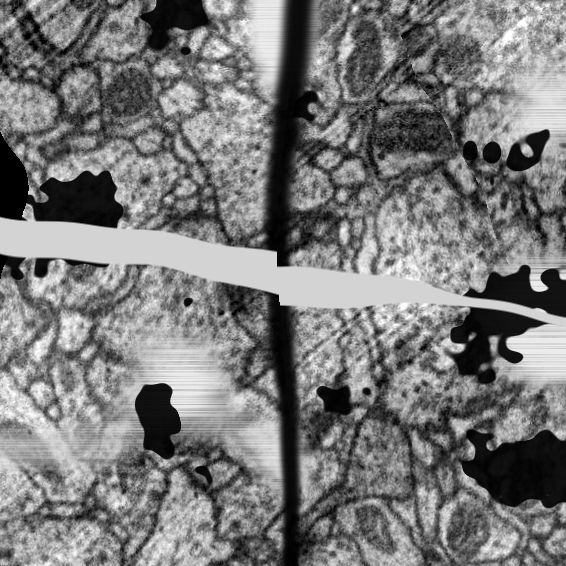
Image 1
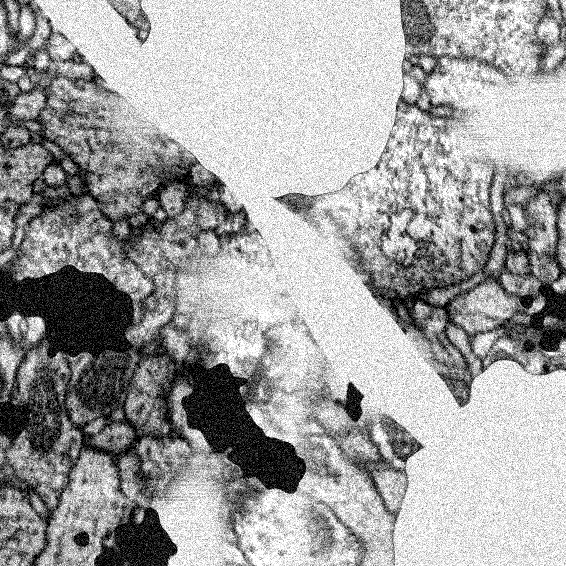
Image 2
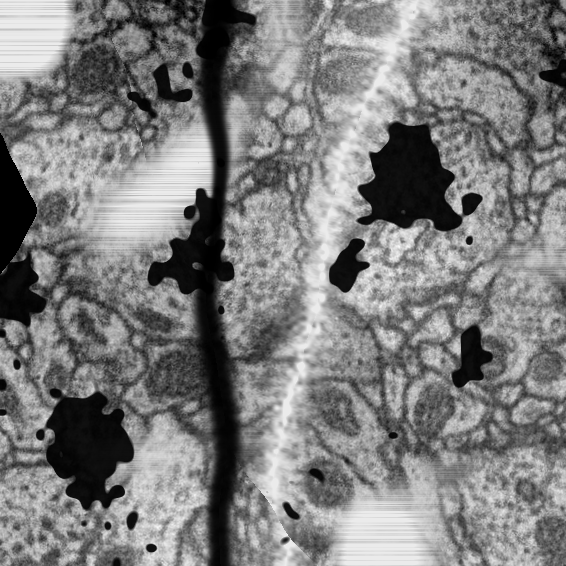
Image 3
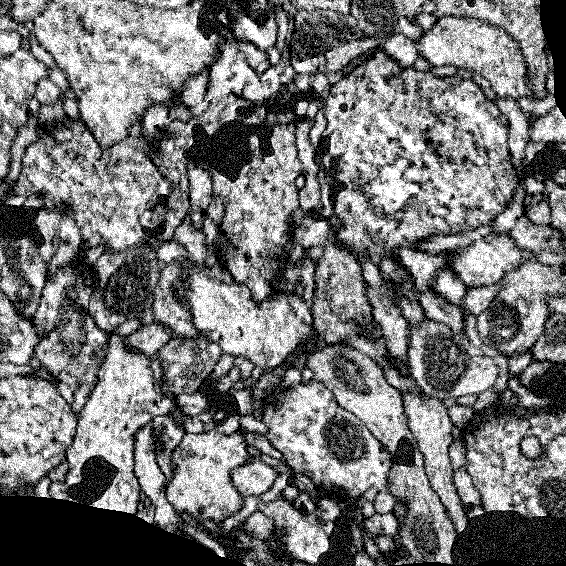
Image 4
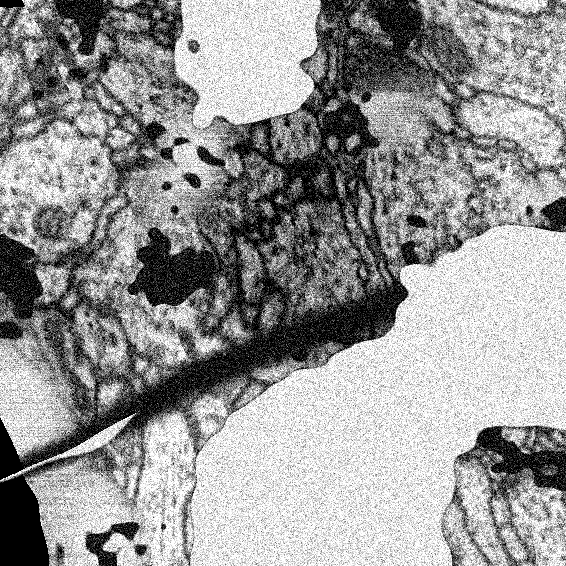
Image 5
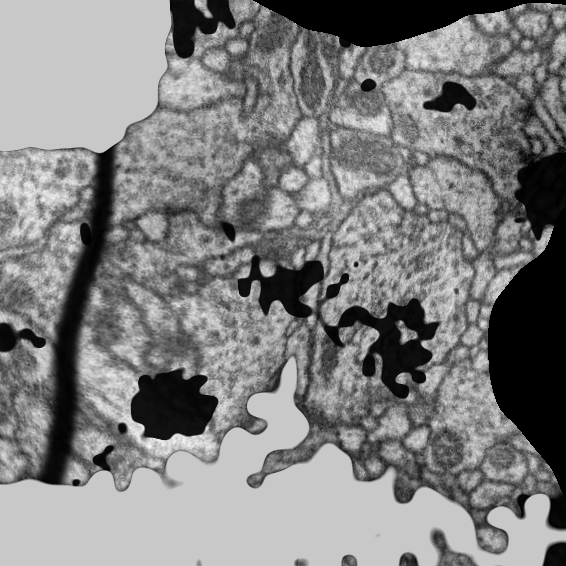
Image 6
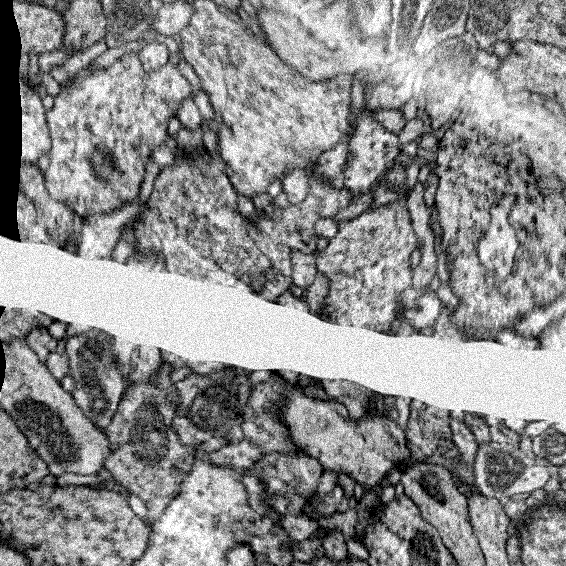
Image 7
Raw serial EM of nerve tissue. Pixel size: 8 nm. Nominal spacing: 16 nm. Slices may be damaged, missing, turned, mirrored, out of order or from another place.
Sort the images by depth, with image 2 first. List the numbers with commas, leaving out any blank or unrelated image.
2, 7, 4, 5, 1, 3, 6

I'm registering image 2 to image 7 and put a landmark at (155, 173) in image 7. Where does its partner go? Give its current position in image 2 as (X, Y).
(25, 223)

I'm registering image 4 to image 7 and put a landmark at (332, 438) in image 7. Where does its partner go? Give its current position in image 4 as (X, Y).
(234, 323)

